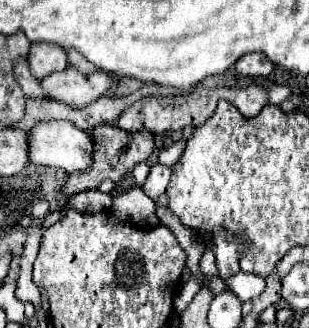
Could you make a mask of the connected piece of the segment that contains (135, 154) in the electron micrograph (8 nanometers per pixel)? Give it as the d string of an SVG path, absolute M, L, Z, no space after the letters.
M97 125L91 133L89 133L91 141L93 141L93 161L89 165L89 169L81 171L81 173L71 173L67 175L67 181L63 183L63 189L61 193L65 197L73 197L81 191L89 191L89 189L97 189L103 181L121 181L127 173L133 171L133 167L141 161L145 161L155 145L153 145L153 135L149 135L147 131L141 131L141 133L127 133L115 125Z

